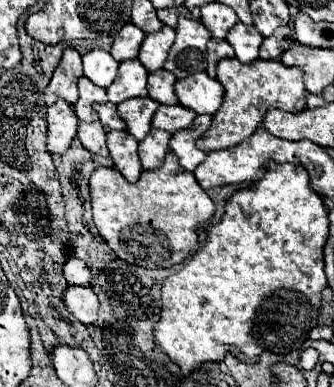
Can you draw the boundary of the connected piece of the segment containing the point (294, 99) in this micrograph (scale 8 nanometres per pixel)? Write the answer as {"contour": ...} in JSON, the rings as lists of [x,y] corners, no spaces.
{"contour":[[[236,58],[220,60],[216,64],[216,80],[224,88],[224,102],[214,114],[210,130],[196,142],[196,146],[200,146],[204,152],[232,148],[250,138],[270,108],[280,108],[284,112],[302,112],[306,108],[302,70],[286,68],[278,60],[254,60],[250,64],[242,64]]]}

